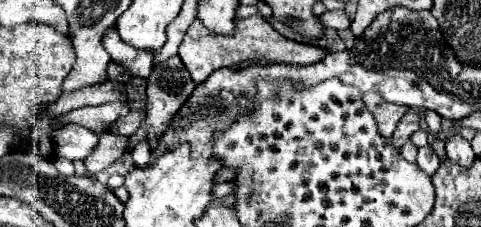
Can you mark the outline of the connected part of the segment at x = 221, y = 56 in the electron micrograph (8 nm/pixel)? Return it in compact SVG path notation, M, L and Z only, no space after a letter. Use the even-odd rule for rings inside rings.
M250 16L250 18L236 18L236 30L228 36L218 36L210 32L198 18L190 24L188 32L184 34L184 40L180 44L178 56L182 58L184 66L190 70L192 80L196 84L204 82L214 70L224 68L224 66L236 66L246 60L254 58L266 58L272 62L286 62L286 64L314 64L326 56L322 48L310 46L310 44L300 44L294 40L284 38L278 34L262 16Z

